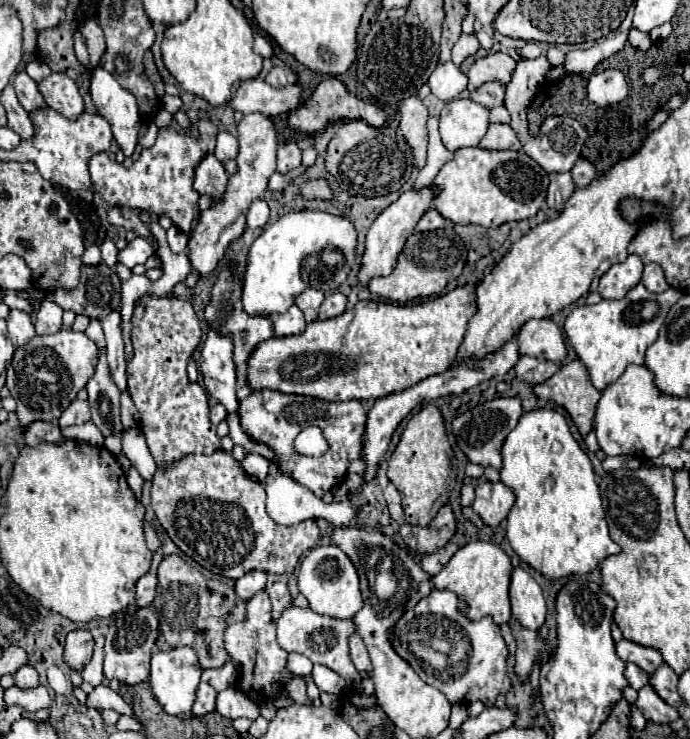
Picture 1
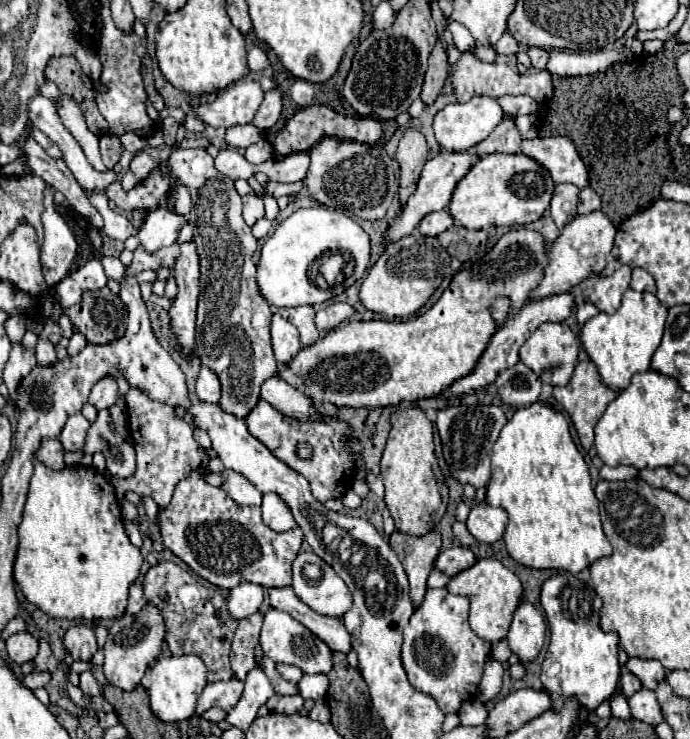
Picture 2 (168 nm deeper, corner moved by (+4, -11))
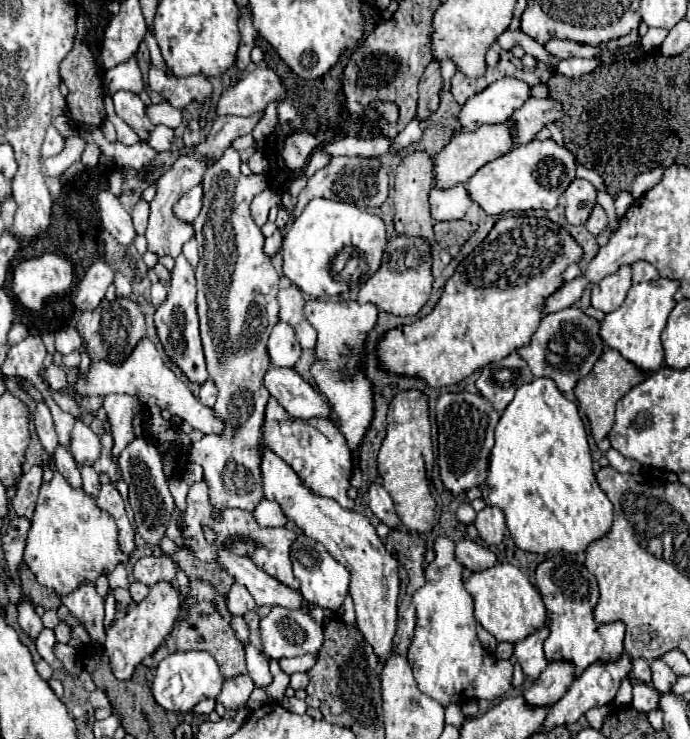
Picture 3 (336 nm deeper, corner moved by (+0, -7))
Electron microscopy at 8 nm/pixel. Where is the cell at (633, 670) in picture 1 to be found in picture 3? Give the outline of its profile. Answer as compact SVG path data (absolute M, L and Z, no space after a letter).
M635 659L633 667L631 667L631 677L635 677L637 681L643 681L643 683L649 683L651 681L649 661L647 659Z

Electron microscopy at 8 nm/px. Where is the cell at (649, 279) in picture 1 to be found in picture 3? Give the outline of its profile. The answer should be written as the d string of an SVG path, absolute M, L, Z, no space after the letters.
M637 261L633 265L633 283L641 283L641 281L655 281L659 277L657 269L647 263L647 261Z

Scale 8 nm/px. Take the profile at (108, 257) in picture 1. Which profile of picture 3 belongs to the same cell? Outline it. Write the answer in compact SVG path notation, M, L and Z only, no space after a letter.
M121 271L115 273L115 287L117 287L117 295L119 297L129 297L131 295L131 279L125 277Z

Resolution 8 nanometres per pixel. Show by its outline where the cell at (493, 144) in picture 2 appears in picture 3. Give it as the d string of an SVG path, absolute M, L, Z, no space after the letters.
M527 99L517 111L511 115L511 135L513 143L529 143L535 139L535 133L541 131L547 123L553 123L561 117L561 105L557 101L547 99Z

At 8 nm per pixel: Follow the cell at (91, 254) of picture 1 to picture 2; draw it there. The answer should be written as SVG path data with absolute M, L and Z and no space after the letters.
M89 259L81 269L69 273L55 287L55 297L63 309L79 303L85 291L97 291L107 285L107 275L99 259Z

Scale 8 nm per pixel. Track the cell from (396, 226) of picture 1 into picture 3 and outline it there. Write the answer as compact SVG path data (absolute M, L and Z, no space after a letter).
M499 123L499 125L487 125L487 127L479 127L477 131L461 131L457 133L435 157L435 189L449 189L455 187L459 183L467 183L471 175L475 175L485 163L505 155L507 151L513 149L513 139L509 133L511 123Z

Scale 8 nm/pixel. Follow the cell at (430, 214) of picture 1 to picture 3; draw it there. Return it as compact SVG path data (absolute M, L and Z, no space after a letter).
M455 185L447 191L433 189L429 195L429 203L435 221L457 221L463 219L467 207L471 205L471 199L465 185Z

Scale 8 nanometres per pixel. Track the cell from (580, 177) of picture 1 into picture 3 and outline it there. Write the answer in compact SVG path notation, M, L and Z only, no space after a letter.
M599 203L593 205L591 215L589 215L585 227L587 227L589 233L593 233L593 235L597 235L599 231L603 231L603 227L607 227L607 215L605 215L605 211L603 211L603 207L601 207Z

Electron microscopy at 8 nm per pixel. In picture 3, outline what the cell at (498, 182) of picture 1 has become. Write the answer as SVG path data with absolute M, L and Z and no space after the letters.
M531 141L527 145L515 145L509 153L485 163L467 183L465 189L487 215L501 215L507 211L531 211L531 209L555 209L561 193L575 179L575 157L569 149L559 147L555 141Z

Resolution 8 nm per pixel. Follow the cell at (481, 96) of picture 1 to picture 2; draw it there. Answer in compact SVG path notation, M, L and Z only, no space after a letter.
M505 95L499 99L499 103L507 115L531 115L537 109L535 99L529 95Z

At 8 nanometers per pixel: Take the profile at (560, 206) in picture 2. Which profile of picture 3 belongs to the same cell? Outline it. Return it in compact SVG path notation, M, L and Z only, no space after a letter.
M575 179L563 193L565 203L565 219L571 225L583 225L591 207L595 205L597 191L587 179Z

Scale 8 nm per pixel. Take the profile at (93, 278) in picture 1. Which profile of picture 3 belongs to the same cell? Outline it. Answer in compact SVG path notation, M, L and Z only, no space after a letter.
M117 297L113 301L103 299L97 309L77 313L75 325L79 335L87 341L89 357L111 359L111 363L119 363L119 359L123 359L123 355L127 355L127 351L131 351L131 347L135 347L135 343L139 343L139 339L145 335L145 317L141 313L141 307L137 301L127 297Z

